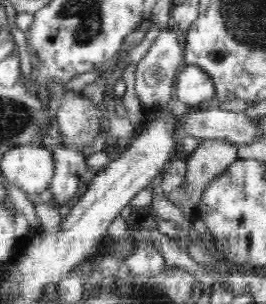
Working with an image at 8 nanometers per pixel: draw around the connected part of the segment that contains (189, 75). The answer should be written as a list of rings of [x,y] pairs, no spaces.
[[[183,65],[176,77],[174,99],[187,107],[201,107],[216,95],[213,80],[196,65]]]

